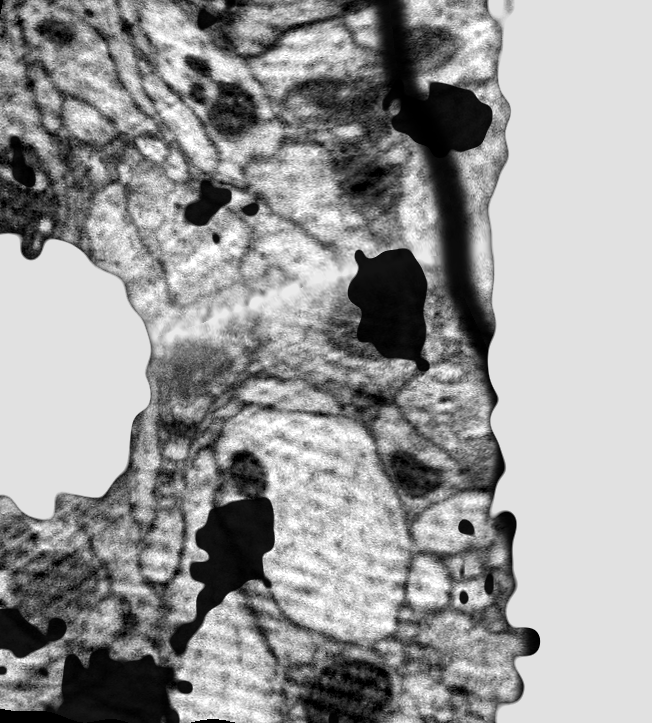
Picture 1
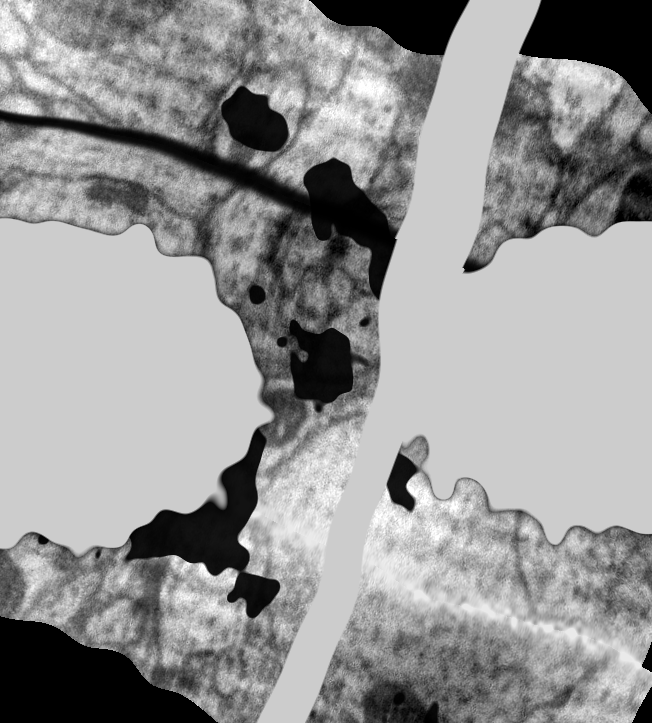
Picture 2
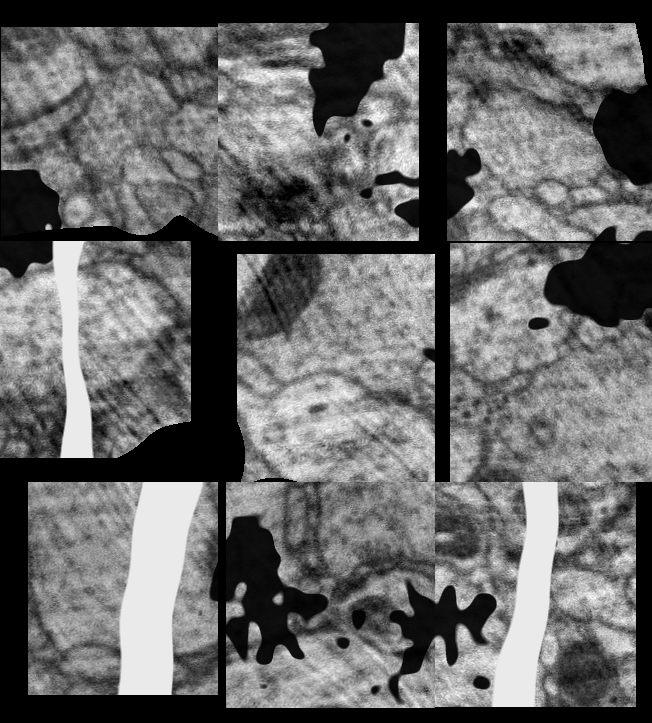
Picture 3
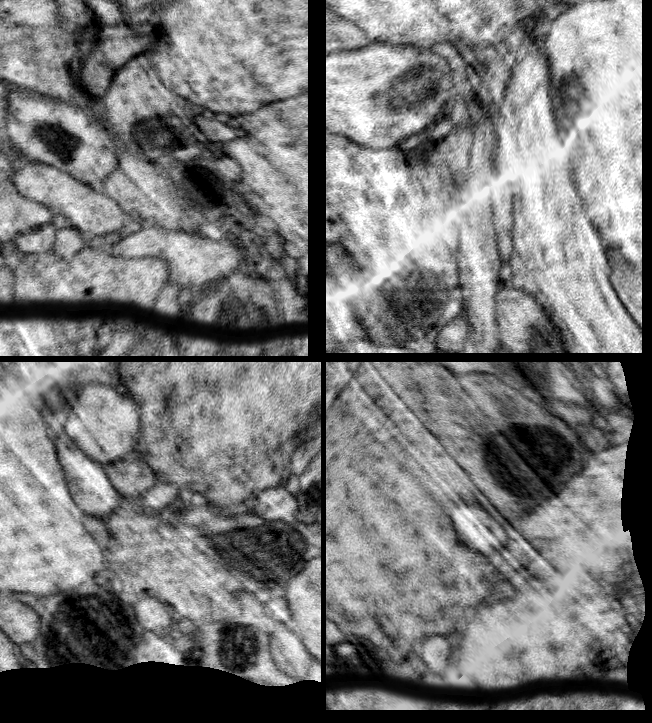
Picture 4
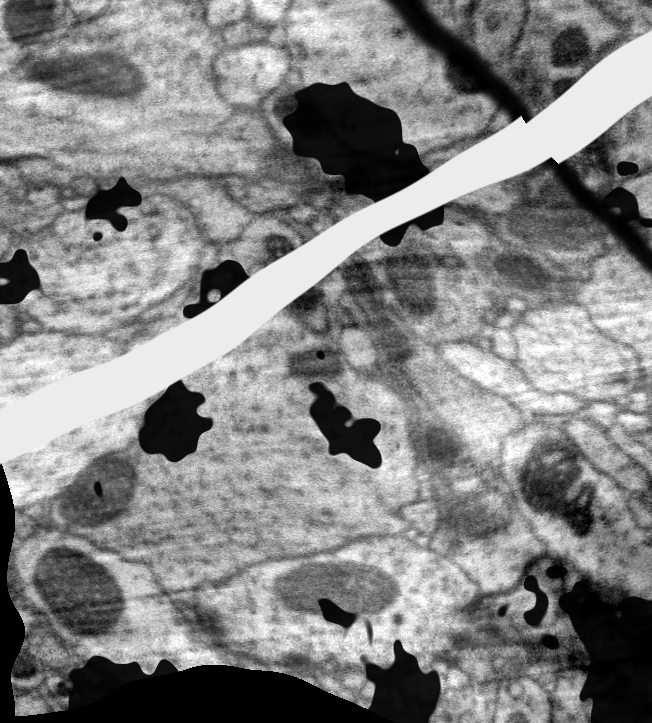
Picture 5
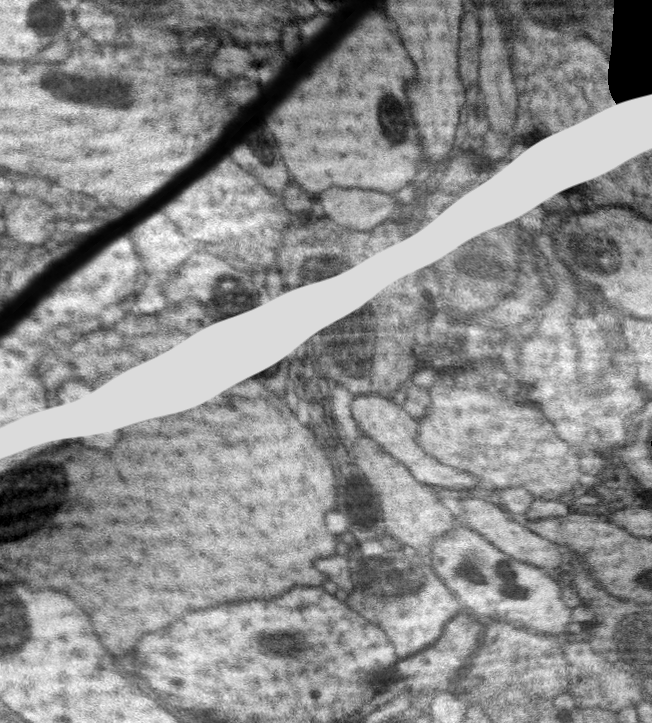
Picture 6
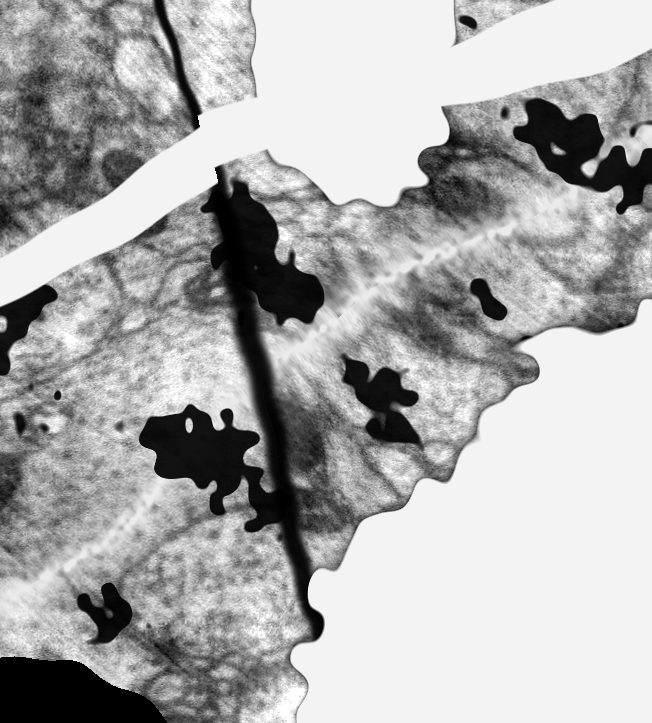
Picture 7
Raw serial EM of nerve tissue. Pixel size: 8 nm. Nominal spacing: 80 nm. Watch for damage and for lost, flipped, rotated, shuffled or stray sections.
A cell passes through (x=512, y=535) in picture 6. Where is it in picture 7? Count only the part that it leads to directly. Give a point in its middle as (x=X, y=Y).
(x=406, y=474)

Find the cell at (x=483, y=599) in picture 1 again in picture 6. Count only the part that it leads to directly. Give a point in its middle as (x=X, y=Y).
(x=229, y=63)

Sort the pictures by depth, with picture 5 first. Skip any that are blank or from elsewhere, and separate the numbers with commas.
5, 1, 6, 4, 7, 3, 2

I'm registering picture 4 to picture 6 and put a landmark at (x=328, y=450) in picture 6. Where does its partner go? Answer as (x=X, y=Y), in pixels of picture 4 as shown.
(x=247, y=222)

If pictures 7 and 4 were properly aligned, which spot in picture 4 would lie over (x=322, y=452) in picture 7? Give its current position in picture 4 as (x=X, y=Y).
(x=175, y=182)

